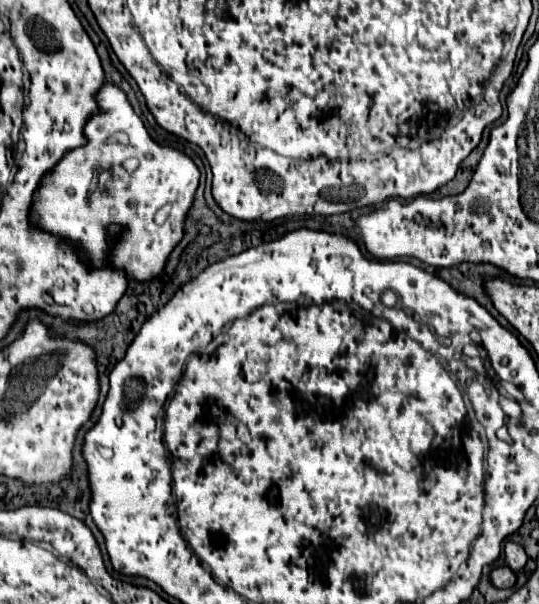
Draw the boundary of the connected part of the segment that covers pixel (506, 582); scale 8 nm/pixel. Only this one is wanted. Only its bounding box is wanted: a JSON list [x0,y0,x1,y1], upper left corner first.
[489,566,515,588]

